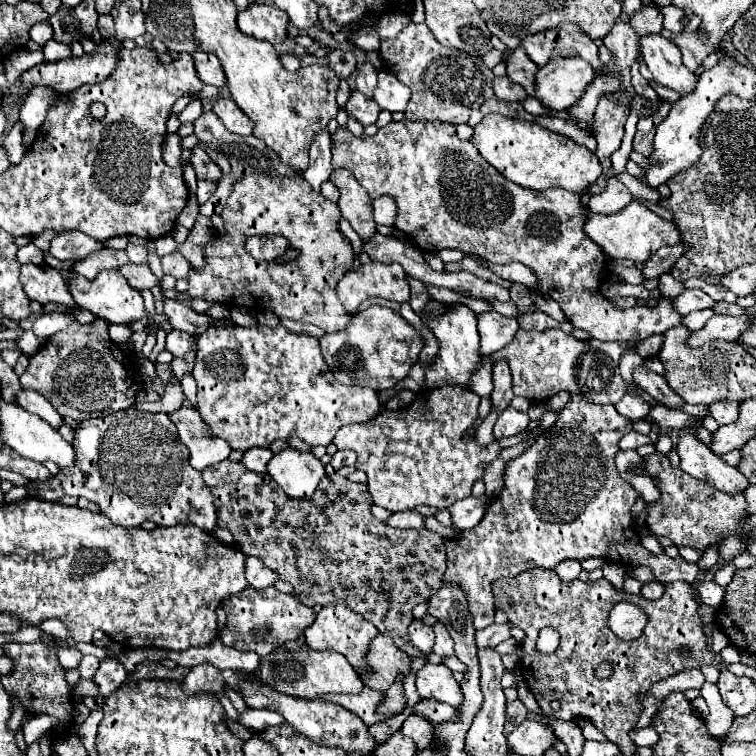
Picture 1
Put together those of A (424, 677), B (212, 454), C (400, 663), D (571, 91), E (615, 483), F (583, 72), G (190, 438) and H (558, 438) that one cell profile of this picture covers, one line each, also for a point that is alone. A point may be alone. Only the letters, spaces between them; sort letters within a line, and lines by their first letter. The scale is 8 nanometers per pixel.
A
B G
C
D F
E H

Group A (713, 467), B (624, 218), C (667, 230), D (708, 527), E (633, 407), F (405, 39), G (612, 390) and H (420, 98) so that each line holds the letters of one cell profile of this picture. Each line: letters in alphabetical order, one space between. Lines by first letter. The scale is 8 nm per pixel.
A
B C
D
E
F H
G

